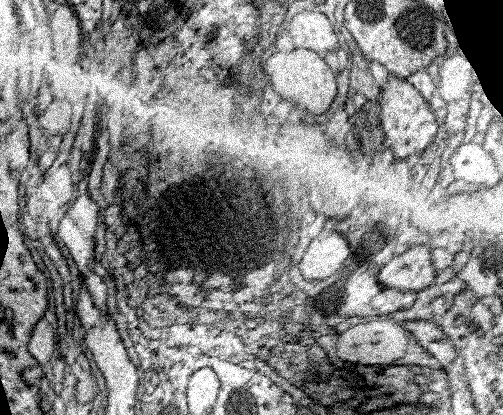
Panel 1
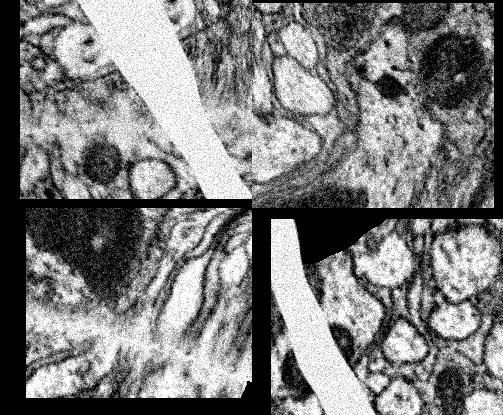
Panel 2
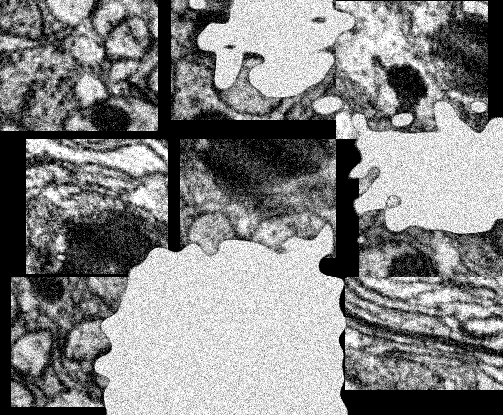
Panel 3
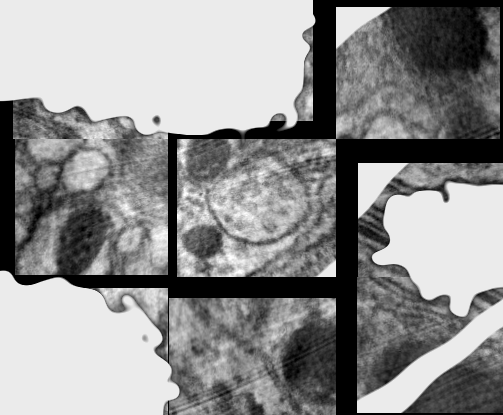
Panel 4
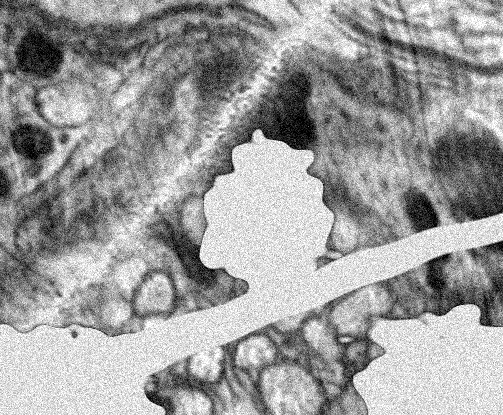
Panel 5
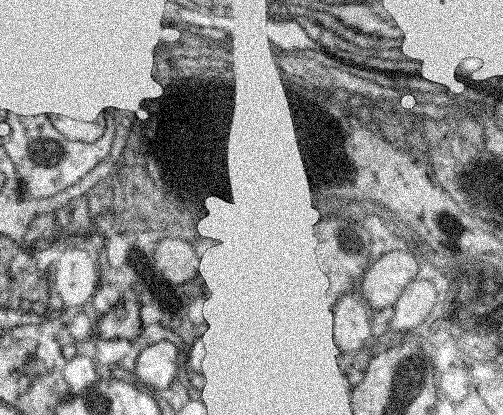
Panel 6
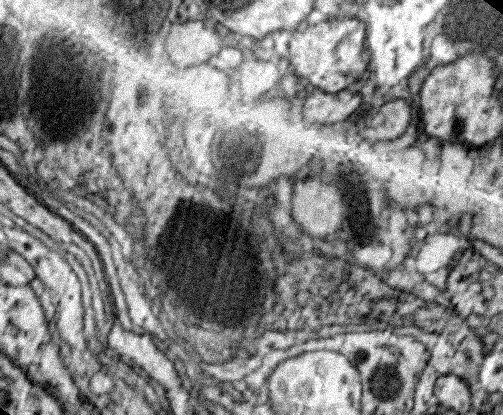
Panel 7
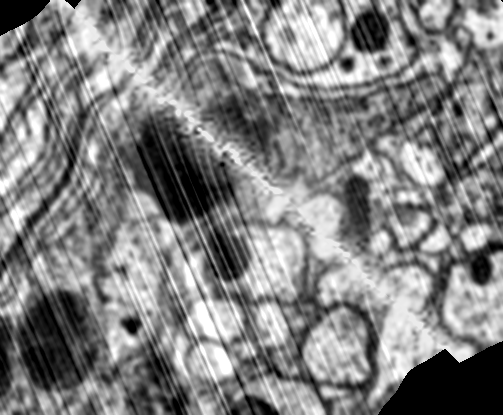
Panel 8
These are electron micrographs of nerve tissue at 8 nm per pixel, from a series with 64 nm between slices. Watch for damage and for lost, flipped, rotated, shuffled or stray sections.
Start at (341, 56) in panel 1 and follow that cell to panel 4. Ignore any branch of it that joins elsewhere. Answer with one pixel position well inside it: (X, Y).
(47, 175)

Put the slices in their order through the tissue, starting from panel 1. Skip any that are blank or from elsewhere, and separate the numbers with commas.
1, 2, 5, 3, 6, 8, 7, 4

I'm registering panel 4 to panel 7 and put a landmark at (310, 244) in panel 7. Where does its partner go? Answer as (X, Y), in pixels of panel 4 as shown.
(377, 106)

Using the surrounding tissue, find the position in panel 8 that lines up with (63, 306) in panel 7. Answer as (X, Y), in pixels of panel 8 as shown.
(28, 127)

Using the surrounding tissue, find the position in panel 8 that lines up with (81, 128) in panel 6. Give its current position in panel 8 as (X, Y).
(326, 41)

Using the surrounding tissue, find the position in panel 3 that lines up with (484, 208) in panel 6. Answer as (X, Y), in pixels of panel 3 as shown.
(450, 68)

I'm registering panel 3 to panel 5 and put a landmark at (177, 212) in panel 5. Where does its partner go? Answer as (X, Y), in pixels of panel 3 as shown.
(186, 229)

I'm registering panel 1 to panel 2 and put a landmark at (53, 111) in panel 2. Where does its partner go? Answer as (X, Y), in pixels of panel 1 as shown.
(338, 412)

